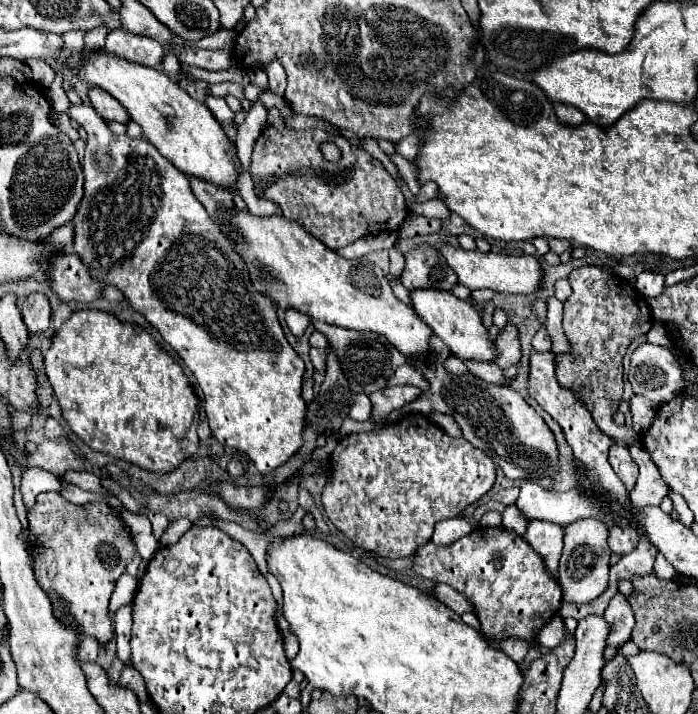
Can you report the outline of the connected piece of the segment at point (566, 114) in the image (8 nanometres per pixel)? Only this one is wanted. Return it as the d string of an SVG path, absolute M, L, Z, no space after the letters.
M557 102L555 104L555 112L557 112L557 116L559 116L559 120L563 124L581 124L581 122L585 122L585 114L579 108L571 106L571 104Z

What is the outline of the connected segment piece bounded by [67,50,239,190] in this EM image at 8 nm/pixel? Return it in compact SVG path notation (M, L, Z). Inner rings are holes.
M105 50L67 56L67 66L75 80L91 88L109 92L127 110L129 118L143 128L143 138L149 140L177 170L187 176L197 176L215 182L229 190L237 180L237 152L203 102L193 100L173 78L155 68L129 62Z

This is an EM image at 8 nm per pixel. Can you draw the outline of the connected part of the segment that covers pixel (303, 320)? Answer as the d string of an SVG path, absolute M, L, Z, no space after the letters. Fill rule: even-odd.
M287 310L287 316L285 316L285 322L289 326L289 330L295 334L295 336L301 336L305 332L305 328L309 326L309 318L305 314L299 314L297 310Z

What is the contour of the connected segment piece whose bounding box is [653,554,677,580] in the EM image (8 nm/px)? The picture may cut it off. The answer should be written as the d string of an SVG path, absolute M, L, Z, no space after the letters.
M657 554L657 560L655 560L655 572L659 574L659 578L665 578L665 580L673 580L675 576L677 576L677 572L675 572L675 568L663 558L663 554Z

